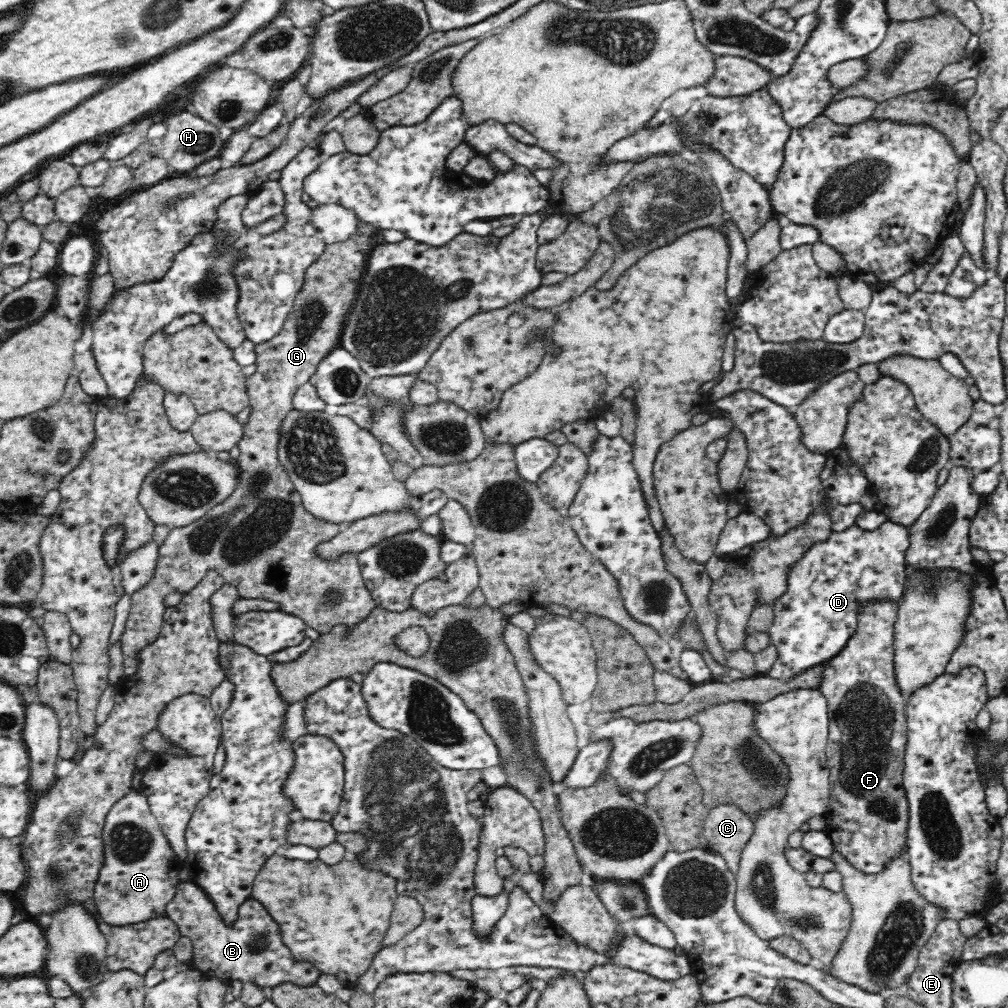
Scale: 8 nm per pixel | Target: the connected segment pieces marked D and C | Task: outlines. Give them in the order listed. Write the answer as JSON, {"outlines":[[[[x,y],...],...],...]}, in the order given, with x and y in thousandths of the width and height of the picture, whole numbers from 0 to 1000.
{"outlines":[[[[884,517],[875,518],[873,522],[867,525],[855,525],[849,520],[842,521],[841,524],[830,528],[826,526],[819,536],[807,538],[806,542],[796,550],[796,554],[786,557],[782,563],[780,572],[780,580],[778,589],[767,598],[768,602],[768,615],[763,621],[762,627],[764,628],[766,639],[771,645],[771,652],[766,660],[766,663],[758,669],[758,671],[781,674],[785,671],[790,671],[793,667],[804,663],[805,661],[823,656],[827,651],[831,650],[833,646],[839,641],[840,636],[847,631],[849,623],[851,623],[853,607],[860,599],[867,598],[891,598],[893,593],[898,589],[900,579],[900,564],[898,563],[898,548],[902,541],[901,525],[897,525],[892,521],[886,520]]],[[[718,796],[702,803],[697,818],[703,839],[718,850],[729,867],[736,840],[747,824],[746,812],[729,796]]]]}

